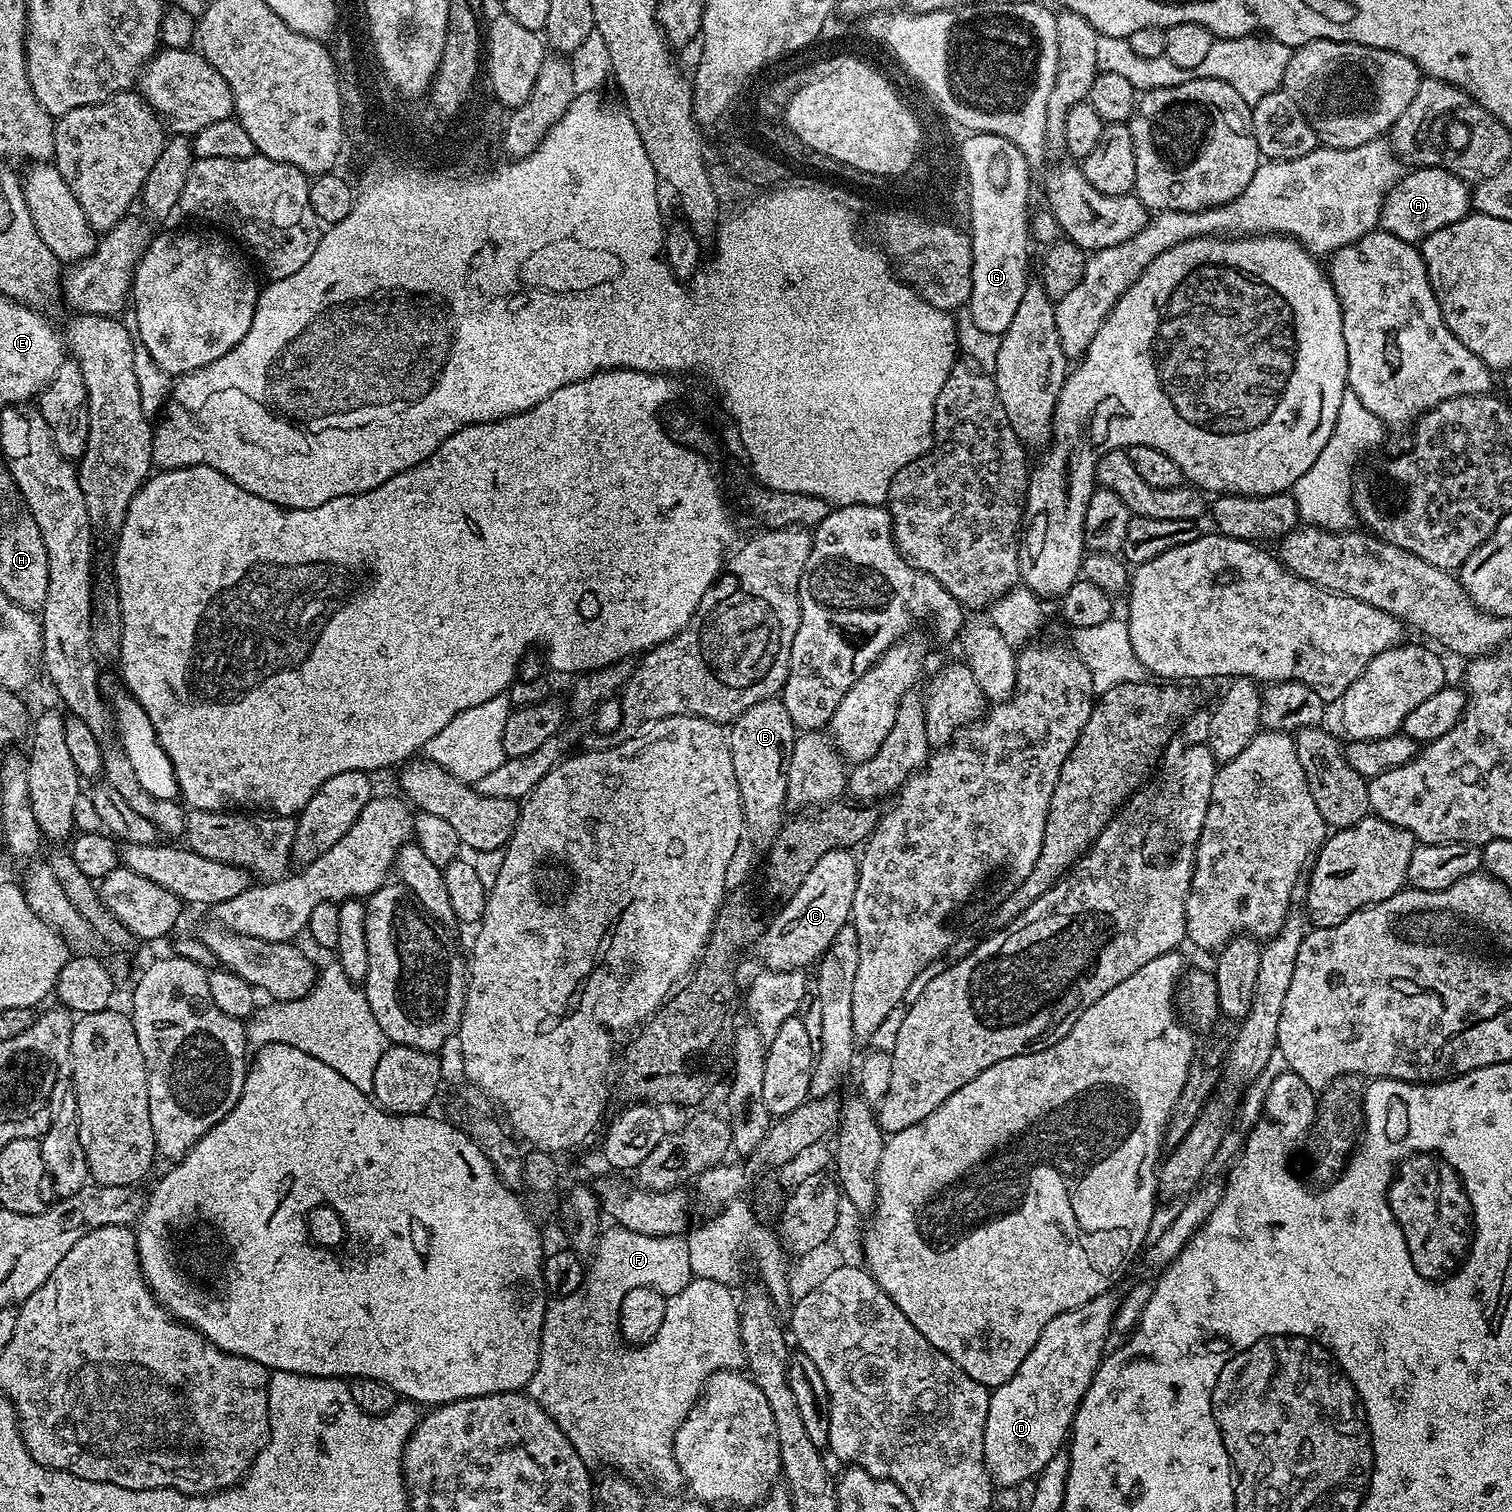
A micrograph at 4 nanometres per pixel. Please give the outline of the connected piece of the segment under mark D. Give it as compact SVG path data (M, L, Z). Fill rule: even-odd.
M1105 1294L1066 1314L1058 1314L1058 1318L1054 1318L1054 1322L1048 1323L1046 1330L1042 1330L1042 1338L1034 1342L1034 1350L1022 1358L1022 1366L1018 1366L1014 1378L991 1389L984 1430L984 1465L988 1468L993 1485L1015 1488L1022 1485L1023 1480L1031 1481L1044 1469L1046 1462L1050 1462L1050 1458L1065 1447L1078 1406L1096 1377L1100 1361L1106 1355L1108 1335L1113 1335L1117 1311L1118 1300L1112 1294Z

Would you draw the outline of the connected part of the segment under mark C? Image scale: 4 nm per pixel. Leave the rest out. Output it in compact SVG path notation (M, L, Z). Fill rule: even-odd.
M834 849L819 858L813 869L806 874L796 893L783 901L782 909L768 924L768 929L758 936L754 951L764 959L763 967L769 972L794 972L807 969L807 964L815 965L824 952L834 942L838 930L849 923L854 900L854 886L858 882L858 860L849 849Z

